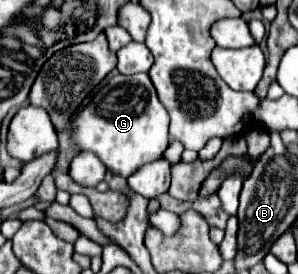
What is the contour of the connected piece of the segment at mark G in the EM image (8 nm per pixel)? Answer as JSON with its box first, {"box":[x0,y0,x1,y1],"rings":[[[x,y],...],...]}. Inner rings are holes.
{"box":[71,73,169,177],"rings":[[[117,73],[109,77],[91,103],[73,115],[71,141],[79,151],[95,153],[109,171],[121,177],[129,177],[143,163],[159,159],[169,145],[169,117],[163,105],[159,105],[149,75],[137,73],[127,77]]]}

